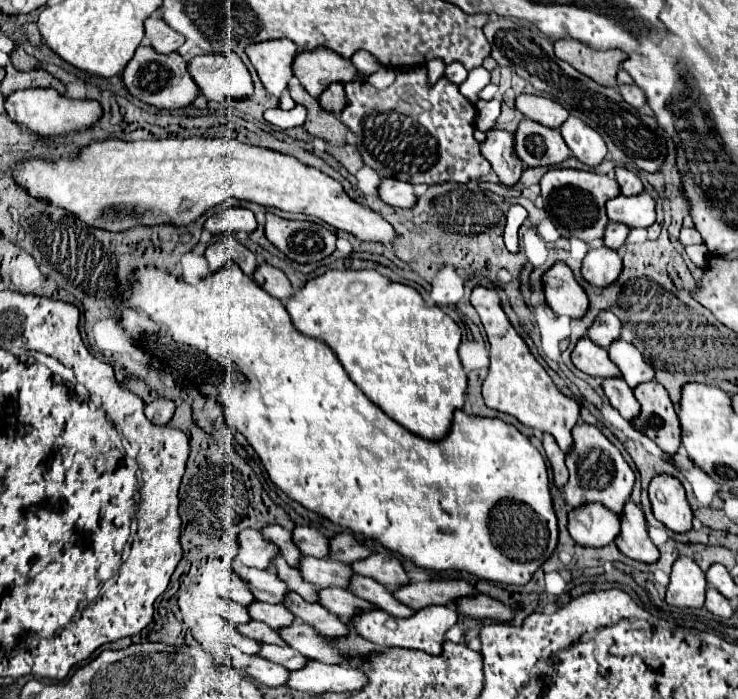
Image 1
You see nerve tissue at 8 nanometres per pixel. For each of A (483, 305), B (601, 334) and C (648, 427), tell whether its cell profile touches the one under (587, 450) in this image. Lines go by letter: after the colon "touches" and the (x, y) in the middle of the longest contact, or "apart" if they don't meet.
A: touches (572, 438)
B: apart
C: apart

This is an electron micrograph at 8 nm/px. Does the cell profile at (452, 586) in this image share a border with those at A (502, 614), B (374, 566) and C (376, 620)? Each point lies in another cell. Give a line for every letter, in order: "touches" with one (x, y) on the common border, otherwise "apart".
A: touches (462, 596)
B: touches (401, 585)
C: touches (433, 604)

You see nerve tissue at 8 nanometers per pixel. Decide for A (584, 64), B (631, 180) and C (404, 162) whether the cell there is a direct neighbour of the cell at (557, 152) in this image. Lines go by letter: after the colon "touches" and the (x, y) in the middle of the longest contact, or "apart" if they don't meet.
A: apart
B: apart
C: apart

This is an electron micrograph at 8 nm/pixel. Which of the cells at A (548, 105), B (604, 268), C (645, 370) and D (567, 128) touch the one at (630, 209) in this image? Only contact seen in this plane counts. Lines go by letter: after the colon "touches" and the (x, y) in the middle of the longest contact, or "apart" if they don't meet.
A: apart
B: apart
C: apart
D: apart

